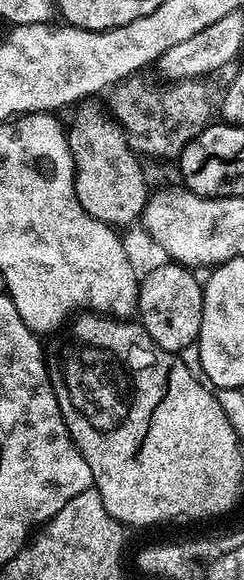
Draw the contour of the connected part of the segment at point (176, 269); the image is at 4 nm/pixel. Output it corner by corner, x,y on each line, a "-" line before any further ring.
179,263
156,265
148,274
139,278
140,303
138,321
144,326
148,340
155,348
168,353
179,354
188,344
198,341
202,327
202,307
204,306
204,286
201,278
196,278
191,268

